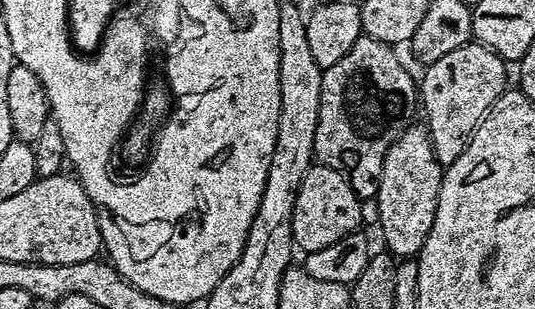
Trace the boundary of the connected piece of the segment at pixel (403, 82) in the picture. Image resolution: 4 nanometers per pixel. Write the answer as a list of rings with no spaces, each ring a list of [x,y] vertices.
[[[362,35],[355,47],[351,47],[351,51],[347,51],[347,55],[335,63],[335,67],[326,69],[321,74],[319,127],[315,127],[313,155],[320,164],[339,171],[339,175],[348,179],[351,191],[355,191],[355,195],[362,199],[376,198],[383,159],[387,159],[387,151],[400,137],[402,129],[409,128],[414,120],[413,112],[416,114],[419,109],[418,82],[405,70],[397,53],[394,46]]]

